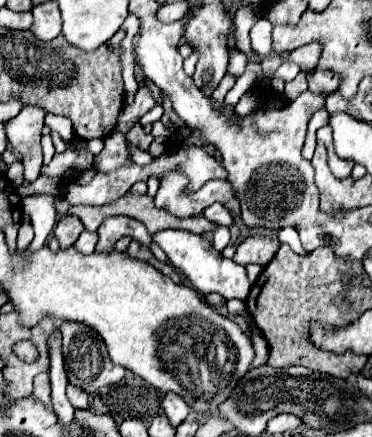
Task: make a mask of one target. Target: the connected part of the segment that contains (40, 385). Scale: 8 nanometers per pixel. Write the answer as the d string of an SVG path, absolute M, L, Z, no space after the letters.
M42 372L34 378L34 390L30 396L34 400L40 400L44 406L50 406L50 380L48 380L46 372Z

